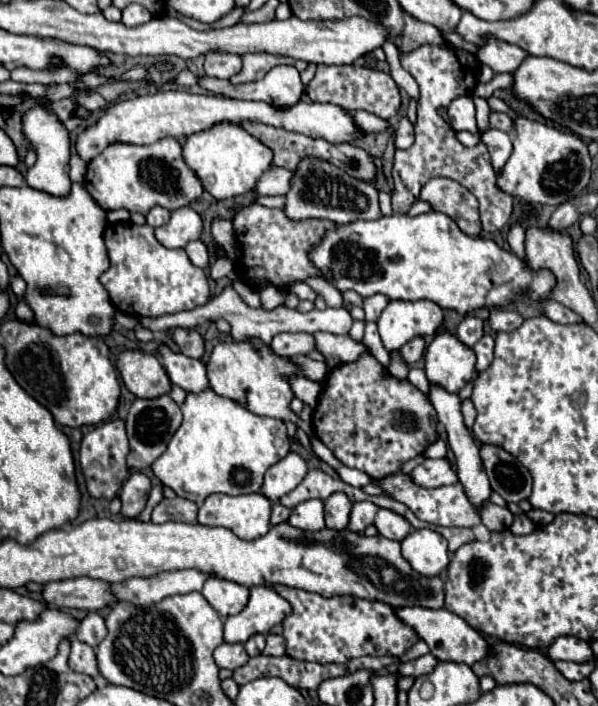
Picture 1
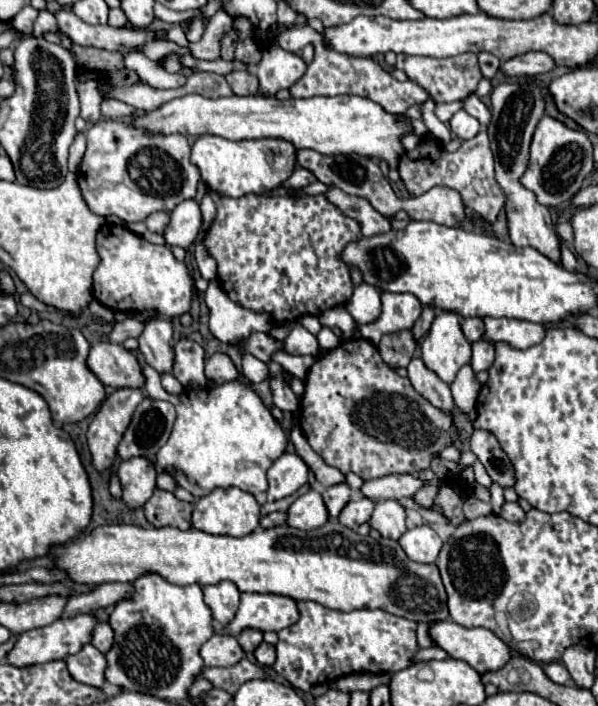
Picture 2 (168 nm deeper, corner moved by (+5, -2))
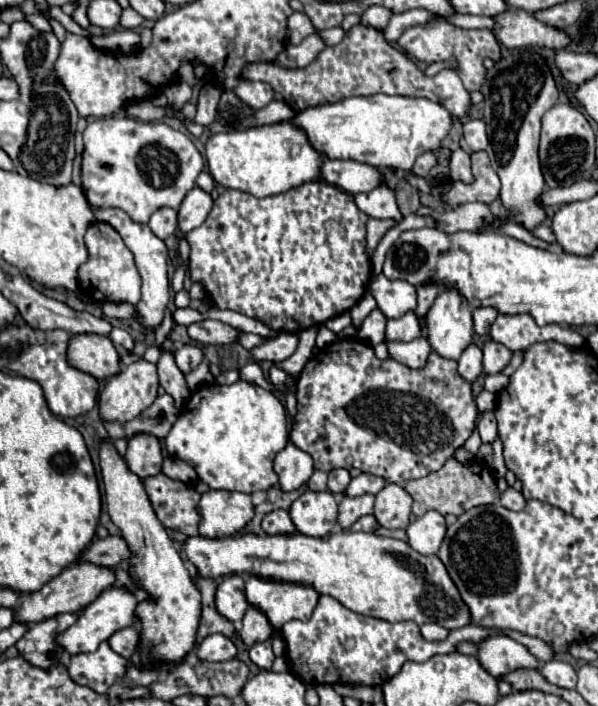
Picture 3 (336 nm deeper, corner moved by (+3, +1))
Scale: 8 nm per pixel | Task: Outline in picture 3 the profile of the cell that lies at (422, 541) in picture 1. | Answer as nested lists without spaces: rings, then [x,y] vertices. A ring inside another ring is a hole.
[[[427,511],[407,527],[409,545],[421,555],[435,555],[445,537],[445,519],[437,511]]]

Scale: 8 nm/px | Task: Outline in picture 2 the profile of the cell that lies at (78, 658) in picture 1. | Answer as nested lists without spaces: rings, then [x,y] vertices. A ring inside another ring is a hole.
[[[91,644],[83,646],[83,650],[79,650],[77,654],[67,656],[65,662],[73,680],[87,686],[97,686],[97,688],[103,686],[105,682],[103,670],[107,668],[107,660],[105,654],[101,654],[95,646]]]

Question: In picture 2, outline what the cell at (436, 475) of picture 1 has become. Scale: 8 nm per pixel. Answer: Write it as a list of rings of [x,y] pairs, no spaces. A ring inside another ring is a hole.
[[[389,474],[383,478],[367,480],[361,486],[365,498],[379,502],[379,500],[399,500],[405,496],[413,496],[423,482],[413,474]]]

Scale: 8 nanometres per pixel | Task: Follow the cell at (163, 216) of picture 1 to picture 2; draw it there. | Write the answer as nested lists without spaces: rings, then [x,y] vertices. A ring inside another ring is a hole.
[[[153,212],[145,224],[151,232],[157,232],[157,234],[163,234],[163,230],[167,228],[167,222],[169,222],[169,214],[167,212]]]

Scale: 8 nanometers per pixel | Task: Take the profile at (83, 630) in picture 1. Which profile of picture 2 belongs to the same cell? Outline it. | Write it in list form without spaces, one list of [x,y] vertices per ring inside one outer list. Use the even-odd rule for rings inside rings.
[[[107,622],[97,624],[97,628],[93,630],[93,640],[91,640],[91,644],[93,644],[95,648],[99,648],[103,654],[113,646],[113,630],[111,630],[111,626],[109,626]]]

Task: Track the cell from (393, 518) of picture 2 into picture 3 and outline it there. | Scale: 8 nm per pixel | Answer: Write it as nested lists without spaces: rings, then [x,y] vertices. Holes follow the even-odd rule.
[[[389,483],[389,487],[377,493],[373,515],[385,529],[405,529],[411,517],[411,503],[413,499],[403,487]]]

